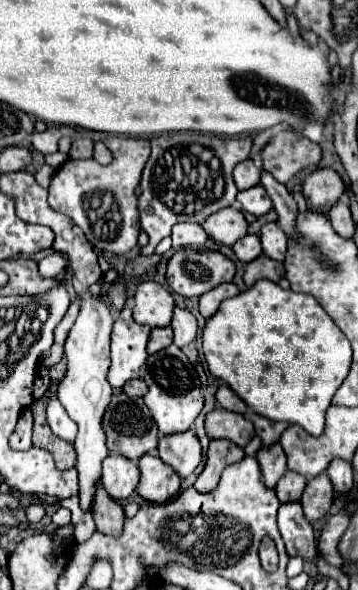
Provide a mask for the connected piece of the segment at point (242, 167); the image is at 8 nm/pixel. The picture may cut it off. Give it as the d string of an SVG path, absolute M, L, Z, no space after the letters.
M250 159L238 163L234 167L234 183L236 183L238 191L244 191L244 189L250 189L250 187L258 185L260 183L260 173L262 171Z

